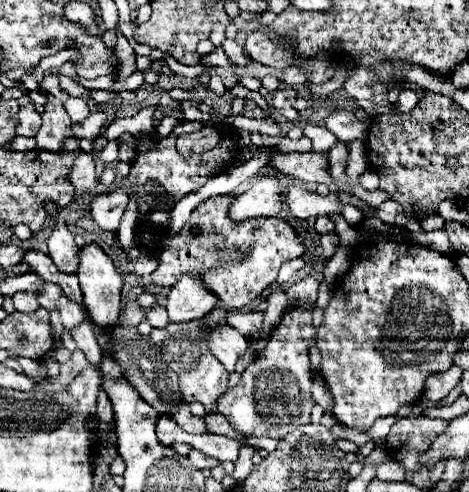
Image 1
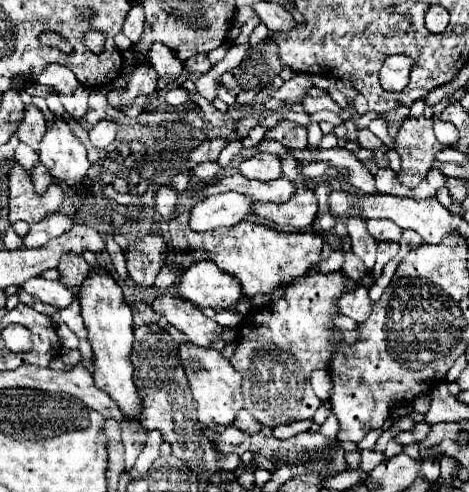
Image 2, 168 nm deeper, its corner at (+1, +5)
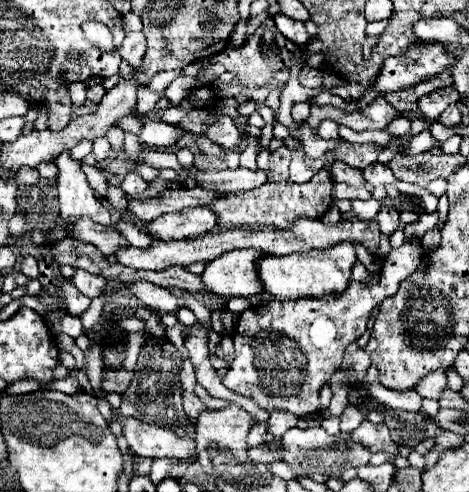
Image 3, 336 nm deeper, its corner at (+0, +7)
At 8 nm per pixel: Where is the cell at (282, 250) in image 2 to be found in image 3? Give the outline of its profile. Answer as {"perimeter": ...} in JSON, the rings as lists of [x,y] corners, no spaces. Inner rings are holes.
{"perimeter":[[[340,242],[336,246],[324,250],[310,250],[310,252],[296,252],[290,256],[274,256],[264,254],[256,260],[258,278],[262,282],[264,292],[272,294],[276,300],[296,300],[304,296],[322,296],[328,292],[344,292],[350,282],[350,270],[356,262],[356,254],[350,242]]]}

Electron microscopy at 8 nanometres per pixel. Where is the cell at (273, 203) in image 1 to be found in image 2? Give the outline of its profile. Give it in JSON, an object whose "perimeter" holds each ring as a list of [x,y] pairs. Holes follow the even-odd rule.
{"perimeter":[[[223,192],[205,198],[193,206],[189,226],[195,232],[209,232],[225,226],[235,226],[249,216],[251,202],[251,198],[243,198],[243,194],[235,192]]]}

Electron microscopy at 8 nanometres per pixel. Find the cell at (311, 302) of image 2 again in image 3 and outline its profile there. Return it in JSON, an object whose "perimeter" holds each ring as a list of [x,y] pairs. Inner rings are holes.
{"perimeter":[[[404,242],[398,250],[390,250],[384,259],[380,272],[368,272],[368,282],[350,282],[342,294],[326,294],[318,298],[298,298],[290,302],[268,302],[260,306],[248,308],[238,316],[238,324],[232,332],[232,340],[236,346],[236,356],[230,370],[222,376],[222,384],[246,398],[252,398],[266,412],[286,410],[296,416],[312,416],[320,412],[320,388],[332,378],[334,372],[342,366],[342,356],[346,346],[352,340],[358,340],[366,332],[368,318],[372,308],[378,306],[386,296],[394,296],[400,282],[406,280],[420,264],[420,256],[424,254],[420,242]]]}

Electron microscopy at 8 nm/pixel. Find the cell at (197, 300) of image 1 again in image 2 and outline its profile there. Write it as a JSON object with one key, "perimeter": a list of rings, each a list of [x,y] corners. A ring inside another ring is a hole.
{"perimeter":[[[211,260],[191,264],[181,274],[179,294],[183,300],[199,308],[209,306],[215,310],[227,310],[243,298],[241,282],[219,270],[219,266]]]}

